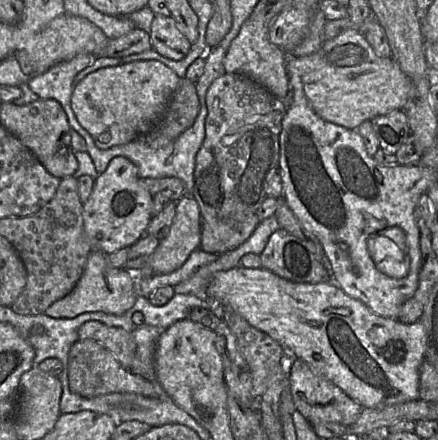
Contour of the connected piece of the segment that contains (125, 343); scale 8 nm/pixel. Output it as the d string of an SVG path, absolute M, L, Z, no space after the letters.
M89 321L78 330L78 340L91 339L108 349L126 369L130 370L137 345L132 333L119 327L109 327L98 321Z

